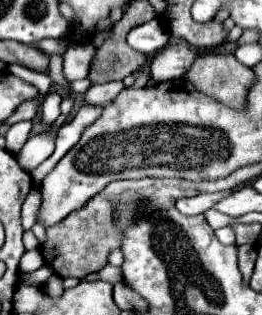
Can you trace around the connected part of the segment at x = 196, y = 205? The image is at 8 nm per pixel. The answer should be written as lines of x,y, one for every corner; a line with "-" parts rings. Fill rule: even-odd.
219,191
219,193
207,193
207,195
197,195
197,197
185,197
185,199
179,199
175,203
175,207
181,211
181,213
187,213
187,215
199,215
207,209
211,209
217,201
225,199
227,195
231,195
233,191

